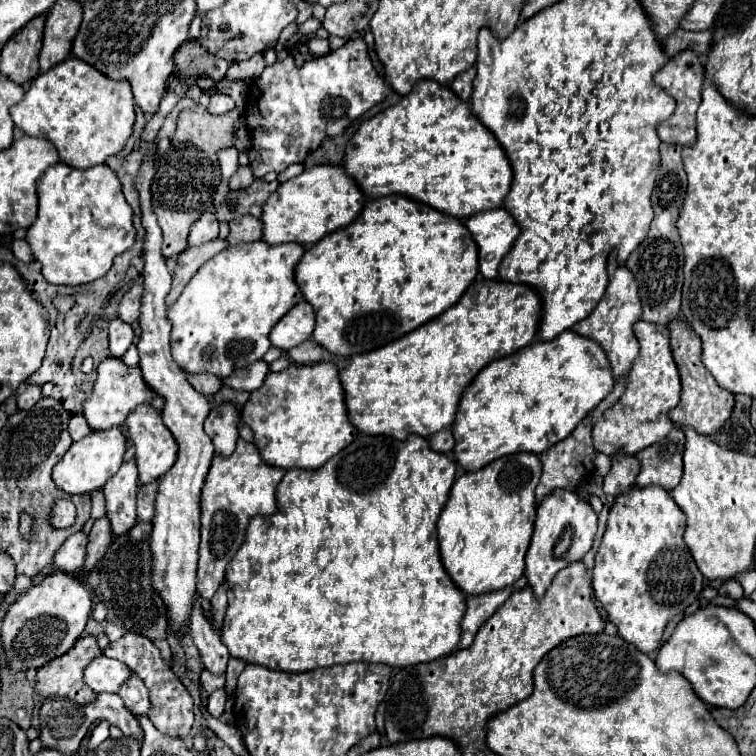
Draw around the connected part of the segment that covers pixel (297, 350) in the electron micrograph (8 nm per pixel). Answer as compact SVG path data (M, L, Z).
M305 340L303 344L287 350L287 358L291 358L291 362L295 364L315 364L323 360L323 348L315 342L315 340Z

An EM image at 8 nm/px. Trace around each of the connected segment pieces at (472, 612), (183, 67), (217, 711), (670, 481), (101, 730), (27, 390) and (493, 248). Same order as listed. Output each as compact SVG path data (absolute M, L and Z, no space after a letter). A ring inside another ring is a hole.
M525 576L519 578L515 586L509 586L505 590L497 590L497 592L489 592L489 594L481 594L481 596L469 596L465 600L467 610L463 614L463 620L461 620L461 642L453 652L469 648L477 630L481 628L481 624L487 622L487 618L491 618L491 614L509 598L513 588L523 588L523 586L527 586Z
M185 42L175 56L175 74L183 84L193 84L199 74L207 74L213 82L221 80L231 64L225 60L217 60L217 56L209 56L199 42Z
M223 688L217 690L217 692L213 692L213 696L209 696L209 704L207 704L209 714L213 718L219 718L223 714L223 710L225 710L225 702L227 702L227 694L225 694Z
M673 428L661 442L637 452L635 458L641 462L641 472L635 478L635 486L643 488L657 484L665 490L675 488L683 472L683 446L683 432Z
M99 722L89 738L89 752L93 752L103 740L109 738L109 722Z
M23 386L17 392L17 408L19 410L29 410L29 408L33 408L33 404L37 404L39 398L41 398L41 388L39 386Z
M495 208L467 218L465 228L471 232L477 244L481 276L493 280L505 252L509 252L511 242L521 232L517 228L517 222L509 218L509 212L505 208Z

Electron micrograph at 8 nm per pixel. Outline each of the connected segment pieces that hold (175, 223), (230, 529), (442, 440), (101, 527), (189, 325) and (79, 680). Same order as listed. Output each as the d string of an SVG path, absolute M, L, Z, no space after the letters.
M195 104L179 114L171 148L159 158L157 174L151 184L153 210L163 232L161 252L165 258L177 256L187 248L187 236L193 220L213 208L213 192L221 180L217 152L233 146L233 130L241 126L245 126L245 108L235 108L229 114L213 116L201 104Z
M243 438L237 440L235 452L229 458L213 456L209 474L201 488L201 550L197 570L197 592L211 600L223 584L223 574L245 540L247 524L253 516L271 516L277 512L275 488L285 474L283 468L269 466L261 460L257 448Z
M445 428L441 432L437 432L435 436L429 438L429 448L435 452L443 452L443 454L451 454L453 452L453 434L451 428Z
M101 518L95 520L89 536L87 536L87 556L85 556L85 564L83 564L83 572L91 572L95 568L95 564L101 560L101 556L105 554L107 546L111 544L111 528L109 528L109 520Z
M257 240L253 244L237 244L229 246L209 262L205 262L195 276L185 284L181 296L173 306L167 310L167 318L173 324L171 330L171 354L175 362L189 374L213 374L219 378L227 378L233 370L245 368L263 358L263 354L271 348L269 332L271 328L303 298L295 280L293 272L297 260L303 256L301 244L287 242L287 244L265 244Z
M95 636L81 638L65 656L41 666L37 670L37 684L35 690L43 696L61 696L75 700L79 704L87 704L93 700L93 690L83 684L83 670L93 656L103 654L95 642Z

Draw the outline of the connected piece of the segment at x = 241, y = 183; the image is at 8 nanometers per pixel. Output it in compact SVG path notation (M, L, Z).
M239 166L237 168L237 172L231 176L231 180L229 180L229 188L231 190L241 190L241 188L247 188L249 184L253 184L253 172L251 172L251 168L249 166Z

